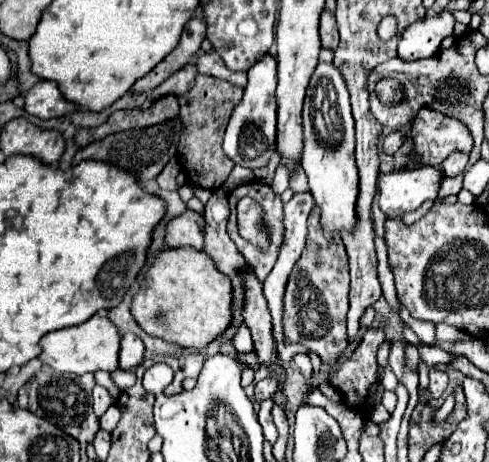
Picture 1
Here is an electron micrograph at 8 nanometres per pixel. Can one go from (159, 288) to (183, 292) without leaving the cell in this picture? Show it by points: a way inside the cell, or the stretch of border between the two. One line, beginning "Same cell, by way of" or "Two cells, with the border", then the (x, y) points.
Same cell, by way of (171, 289)

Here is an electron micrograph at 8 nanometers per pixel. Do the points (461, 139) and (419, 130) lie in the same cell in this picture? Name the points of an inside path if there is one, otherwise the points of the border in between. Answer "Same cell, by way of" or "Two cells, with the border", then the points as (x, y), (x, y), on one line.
Same cell, by way of (440, 135)

